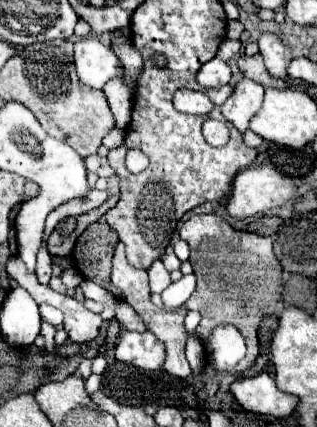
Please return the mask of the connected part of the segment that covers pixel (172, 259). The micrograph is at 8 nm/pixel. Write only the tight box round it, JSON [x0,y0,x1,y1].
[161,247,181,272]

